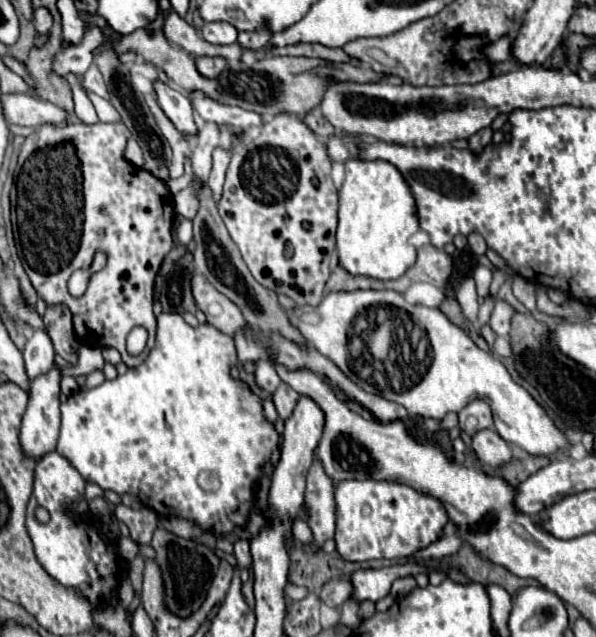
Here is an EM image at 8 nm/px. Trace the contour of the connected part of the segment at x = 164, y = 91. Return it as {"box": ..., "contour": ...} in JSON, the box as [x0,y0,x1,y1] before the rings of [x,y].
{"box":[153,79,197,135],"contour":[[[155,79],[153,83],[155,95],[157,95],[157,103],[159,107],[165,111],[165,115],[171,119],[171,123],[185,135],[195,135],[197,133],[197,125],[193,119],[193,109],[191,109],[191,101],[187,95],[179,93],[177,89],[173,89],[171,85]]]}

